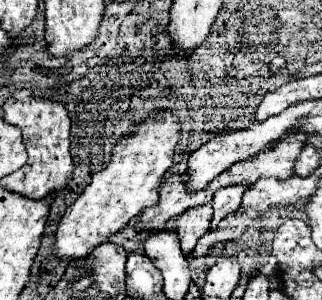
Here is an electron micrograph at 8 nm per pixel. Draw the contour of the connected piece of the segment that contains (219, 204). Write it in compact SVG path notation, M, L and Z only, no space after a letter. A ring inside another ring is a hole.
M232 185L232 187L224 187L220 191L216 191L214 199L212 199L212 209L214 209L214 217L212 217L212 225L210 229L216 229L218 223L232 215L238 207L240 207L240 201L242 201L242 195L244 195L246 187L240 187L240 185Z

